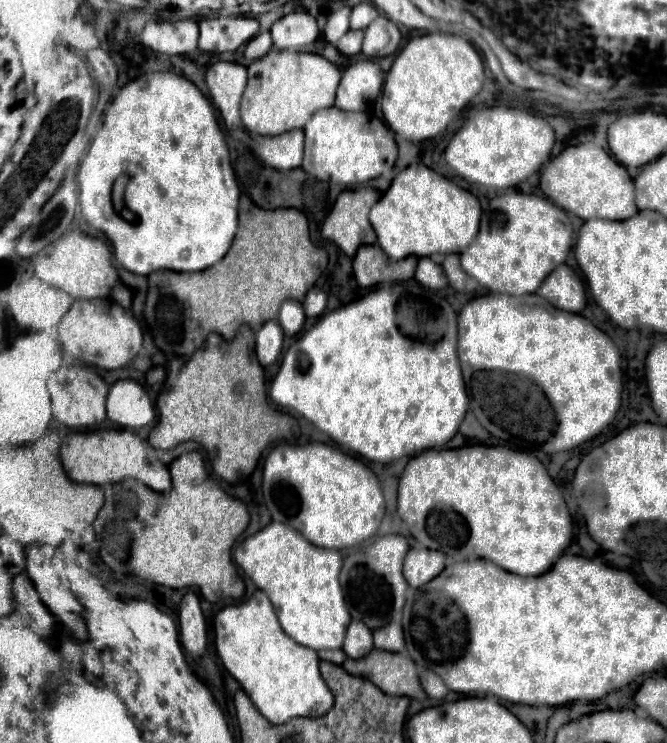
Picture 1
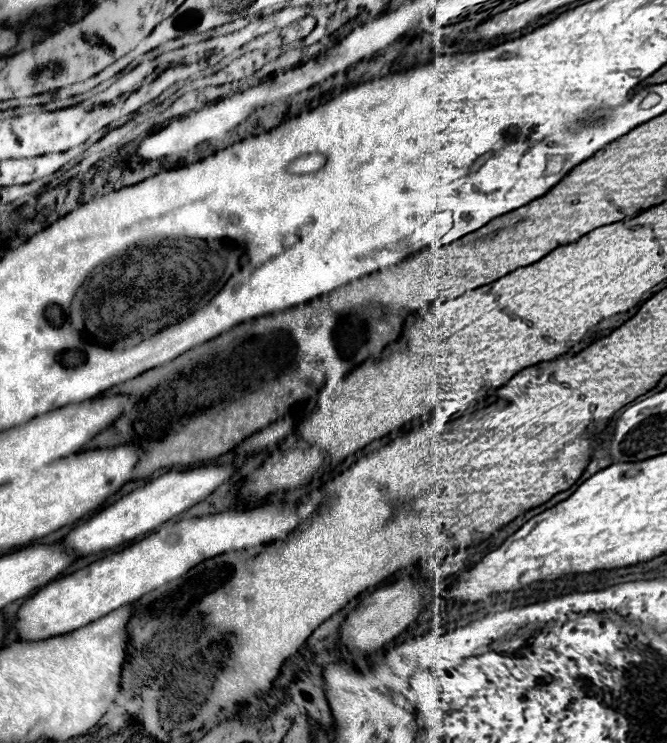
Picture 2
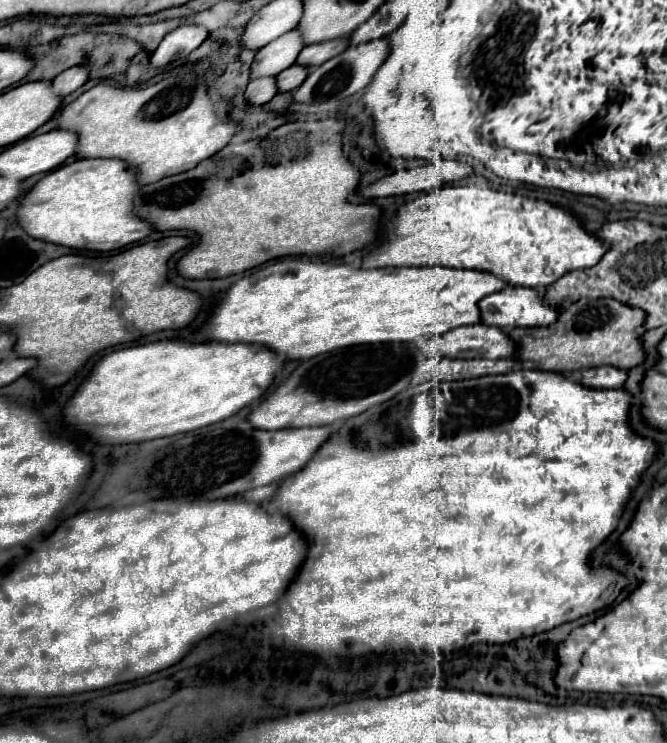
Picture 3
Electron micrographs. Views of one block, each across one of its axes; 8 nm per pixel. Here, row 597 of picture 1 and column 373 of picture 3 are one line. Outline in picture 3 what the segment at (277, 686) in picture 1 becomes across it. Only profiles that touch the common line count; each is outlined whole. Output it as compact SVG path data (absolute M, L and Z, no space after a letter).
M442 186L436 188L406 206L400 208L392 222L392 236L374 252L362 260L362 268L384 268L384 266L450 266L450 268L472 268L496 272L506 278L512 286L548 288L554 280L560 280L566 272L578 268L590 268L602 260L610 244L602 244L598 236L584 228L584 220L568 212L566 208L528 198L524 194L502 192L482 186Z

